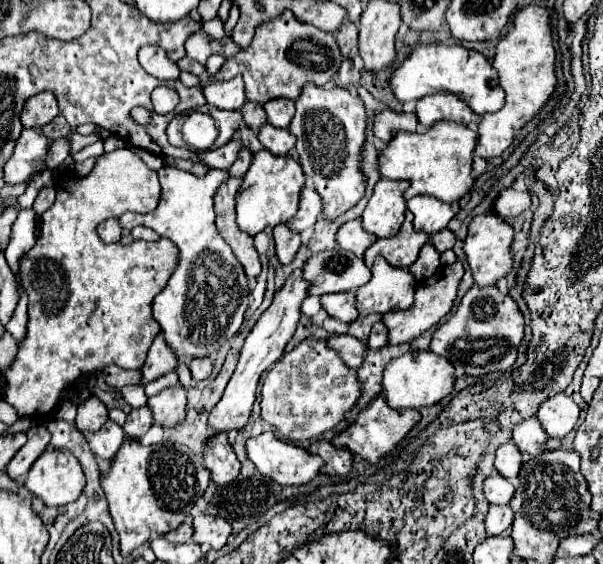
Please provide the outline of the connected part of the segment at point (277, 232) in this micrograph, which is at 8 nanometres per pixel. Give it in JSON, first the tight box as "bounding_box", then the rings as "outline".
{"bounding_box":[274,223,300,267],"outline":[[[284,223],[274,227],[274,243],[276,243],[276,255],[278,255],[278,261],[282,263],[282,267],[290,265],[294,255],[298,253],[300,249],[300,235],[298,233],[292,233]]]}

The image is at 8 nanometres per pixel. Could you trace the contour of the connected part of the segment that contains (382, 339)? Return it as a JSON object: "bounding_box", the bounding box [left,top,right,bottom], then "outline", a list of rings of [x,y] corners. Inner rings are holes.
{"bounding_box":[368,321,388,349],"outline":[[[378,321],[374,327],[372,327],[372,333],[368,337],[368,347],[370,349],[382,349],[384,345],[388,345],[388,329],[382,321]]]}

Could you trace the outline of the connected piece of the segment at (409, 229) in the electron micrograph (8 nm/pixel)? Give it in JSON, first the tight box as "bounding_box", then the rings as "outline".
{"bounding_box":[364,211,428,267],"outline":[[[406,211],[406,219],[404,219],[400,231],[392,239],[378,239],[364,253],[364,263],[368,267],[372,267],[374,259],[378,255],[382,255],[394,267],[410,267],[418,259],[418,253],[426,241],[428,241],[428,235],[422,231],[414,231],[412,213]]]}

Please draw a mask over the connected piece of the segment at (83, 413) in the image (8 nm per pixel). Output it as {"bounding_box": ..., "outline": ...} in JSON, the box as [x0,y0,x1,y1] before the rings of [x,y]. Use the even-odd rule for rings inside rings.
{"bounding_box":[76,397,108,435],"outline":[[[90,397],[86,403],[78,407],[76,427],[82,435],[100,431],[106,421],[108,421],[108,411],[106,411],[106,405],[98,397]]]}

